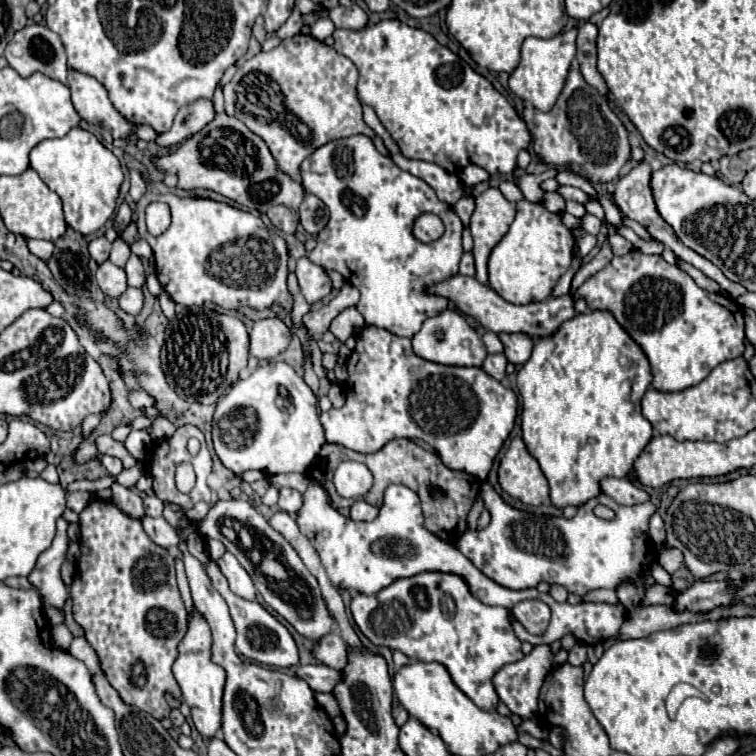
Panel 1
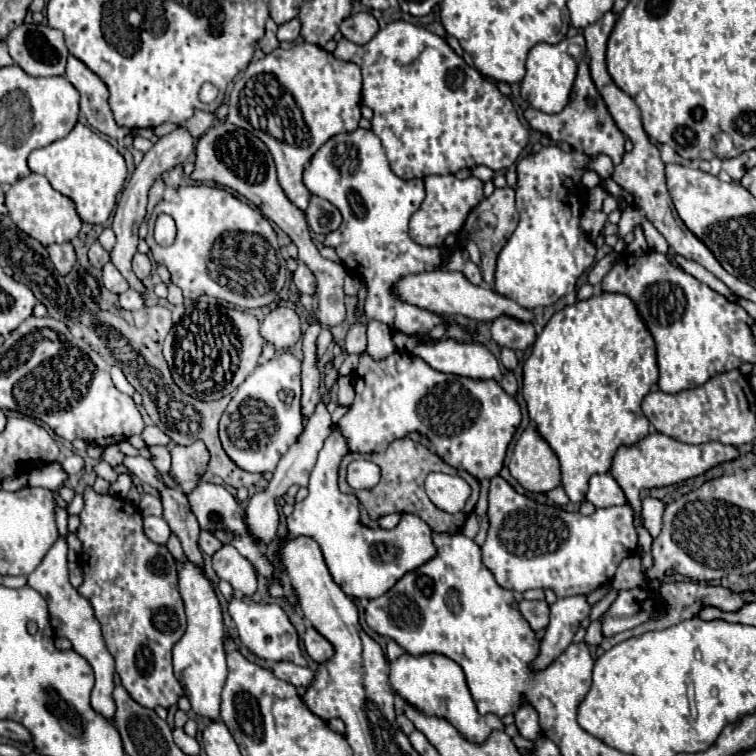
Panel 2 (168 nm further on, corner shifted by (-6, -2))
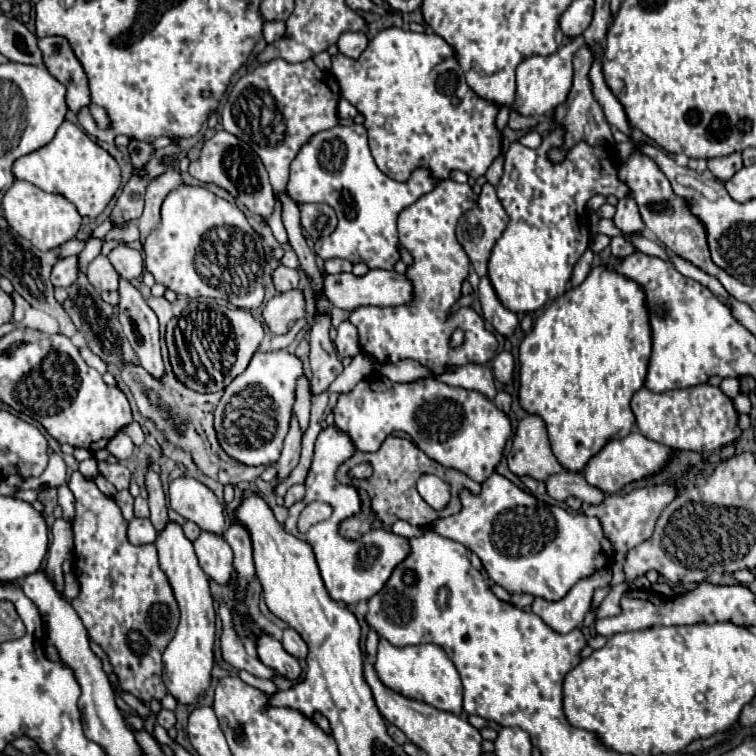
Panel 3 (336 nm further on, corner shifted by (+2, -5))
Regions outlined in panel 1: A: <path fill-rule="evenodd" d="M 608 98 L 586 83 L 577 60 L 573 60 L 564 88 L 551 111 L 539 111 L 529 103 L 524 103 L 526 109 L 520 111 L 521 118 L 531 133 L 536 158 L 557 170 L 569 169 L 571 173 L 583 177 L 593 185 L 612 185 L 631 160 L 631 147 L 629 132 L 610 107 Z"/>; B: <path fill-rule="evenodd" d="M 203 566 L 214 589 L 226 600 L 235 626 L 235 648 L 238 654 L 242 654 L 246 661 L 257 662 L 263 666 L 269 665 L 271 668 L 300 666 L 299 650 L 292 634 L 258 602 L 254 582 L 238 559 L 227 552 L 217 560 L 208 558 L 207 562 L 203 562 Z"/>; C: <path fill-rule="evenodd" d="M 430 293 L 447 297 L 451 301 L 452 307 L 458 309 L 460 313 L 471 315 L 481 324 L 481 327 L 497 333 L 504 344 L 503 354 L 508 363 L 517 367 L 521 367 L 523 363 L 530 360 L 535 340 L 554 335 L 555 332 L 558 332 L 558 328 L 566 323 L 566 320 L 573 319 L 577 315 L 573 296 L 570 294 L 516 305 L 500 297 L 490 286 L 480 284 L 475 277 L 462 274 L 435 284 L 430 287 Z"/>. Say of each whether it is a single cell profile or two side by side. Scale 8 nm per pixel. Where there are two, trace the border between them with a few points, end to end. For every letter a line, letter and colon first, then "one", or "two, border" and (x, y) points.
A: one
B: two, border (216, 560), (215, 562), (226, 579), (228, 587), (233, 592), (248, 600), (257, 599)
C: two, border (499, 336), (502, 333), (522, 332), (534, 340)

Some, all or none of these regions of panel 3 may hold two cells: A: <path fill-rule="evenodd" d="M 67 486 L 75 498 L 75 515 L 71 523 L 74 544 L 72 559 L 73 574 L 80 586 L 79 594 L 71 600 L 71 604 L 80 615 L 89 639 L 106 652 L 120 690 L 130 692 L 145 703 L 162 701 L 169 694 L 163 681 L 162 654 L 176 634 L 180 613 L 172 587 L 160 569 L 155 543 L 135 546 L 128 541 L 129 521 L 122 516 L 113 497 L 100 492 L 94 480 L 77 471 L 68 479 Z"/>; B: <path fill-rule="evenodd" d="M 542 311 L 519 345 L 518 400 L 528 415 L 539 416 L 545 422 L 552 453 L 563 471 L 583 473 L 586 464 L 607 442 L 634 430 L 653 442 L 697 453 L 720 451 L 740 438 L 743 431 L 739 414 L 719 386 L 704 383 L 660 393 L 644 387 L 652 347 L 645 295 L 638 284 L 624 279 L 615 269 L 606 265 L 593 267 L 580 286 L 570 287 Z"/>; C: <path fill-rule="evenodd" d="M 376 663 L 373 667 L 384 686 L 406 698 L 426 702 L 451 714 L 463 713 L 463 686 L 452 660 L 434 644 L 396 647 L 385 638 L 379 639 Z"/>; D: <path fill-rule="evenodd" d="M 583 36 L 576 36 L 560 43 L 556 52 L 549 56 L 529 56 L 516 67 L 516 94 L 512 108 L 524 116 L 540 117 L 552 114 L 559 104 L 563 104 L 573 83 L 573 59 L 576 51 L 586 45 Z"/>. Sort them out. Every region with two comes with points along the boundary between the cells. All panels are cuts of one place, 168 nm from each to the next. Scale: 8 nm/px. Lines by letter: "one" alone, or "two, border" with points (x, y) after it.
A: one
B: two, border (643, 387), (630, 399), (630, 408), (635, 418), (634, 424), (636, 429)
C: one
D: one

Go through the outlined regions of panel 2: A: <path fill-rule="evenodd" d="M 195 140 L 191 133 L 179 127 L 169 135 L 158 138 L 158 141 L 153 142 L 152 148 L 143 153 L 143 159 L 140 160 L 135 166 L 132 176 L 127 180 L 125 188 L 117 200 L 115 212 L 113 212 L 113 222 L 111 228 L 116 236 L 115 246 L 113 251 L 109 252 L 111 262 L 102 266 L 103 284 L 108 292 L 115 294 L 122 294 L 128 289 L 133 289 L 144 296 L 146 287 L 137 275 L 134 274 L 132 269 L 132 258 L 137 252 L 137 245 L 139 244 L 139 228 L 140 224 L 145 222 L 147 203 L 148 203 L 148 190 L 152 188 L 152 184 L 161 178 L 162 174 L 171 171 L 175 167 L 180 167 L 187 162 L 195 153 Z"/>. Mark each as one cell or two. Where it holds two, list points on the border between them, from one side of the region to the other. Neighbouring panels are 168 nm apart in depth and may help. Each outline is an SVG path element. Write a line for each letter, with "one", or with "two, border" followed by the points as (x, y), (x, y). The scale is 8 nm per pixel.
A: two, border (110, 262), (117, 268), (129, 288)

